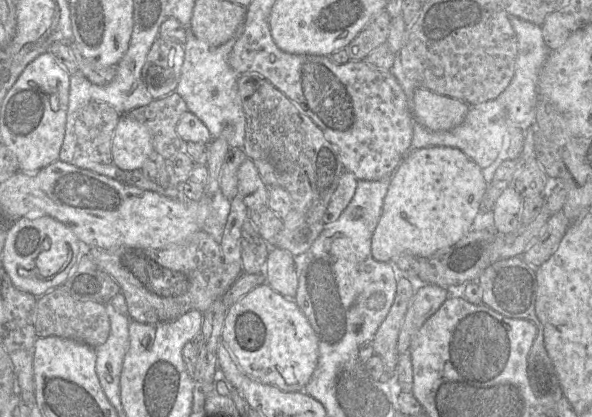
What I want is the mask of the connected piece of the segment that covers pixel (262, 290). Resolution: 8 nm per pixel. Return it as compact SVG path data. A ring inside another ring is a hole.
M262 283L228 308L221 335L239 368L284 392L302 391L317 367L318 338L295 298L286 298Z

